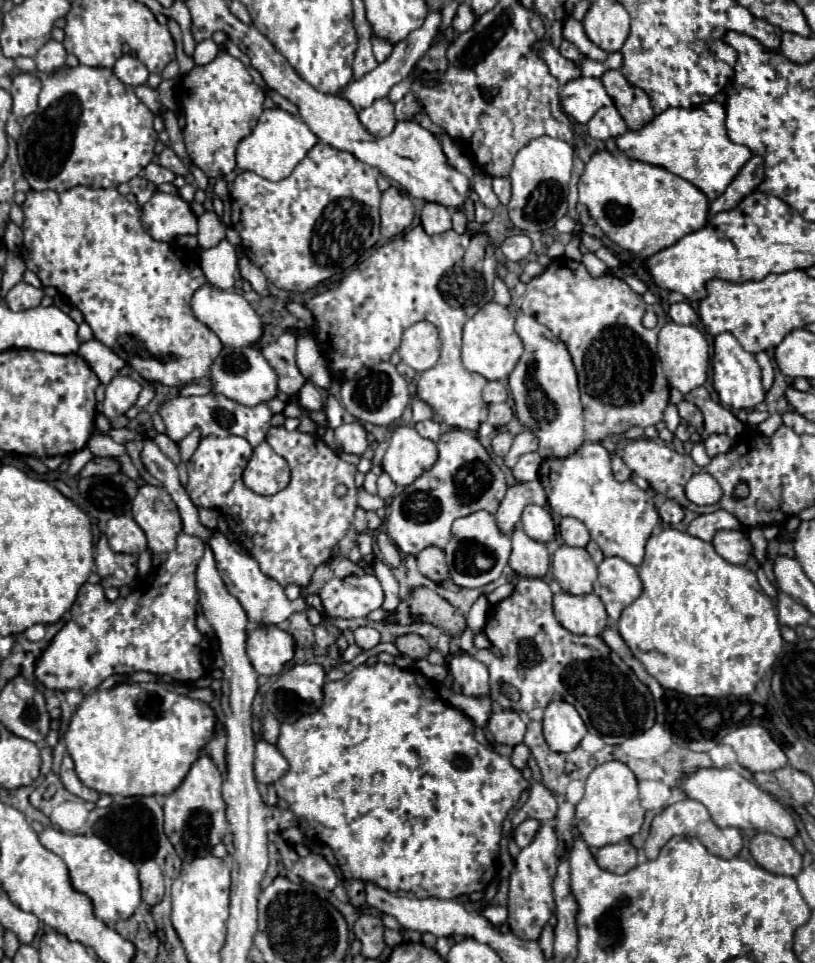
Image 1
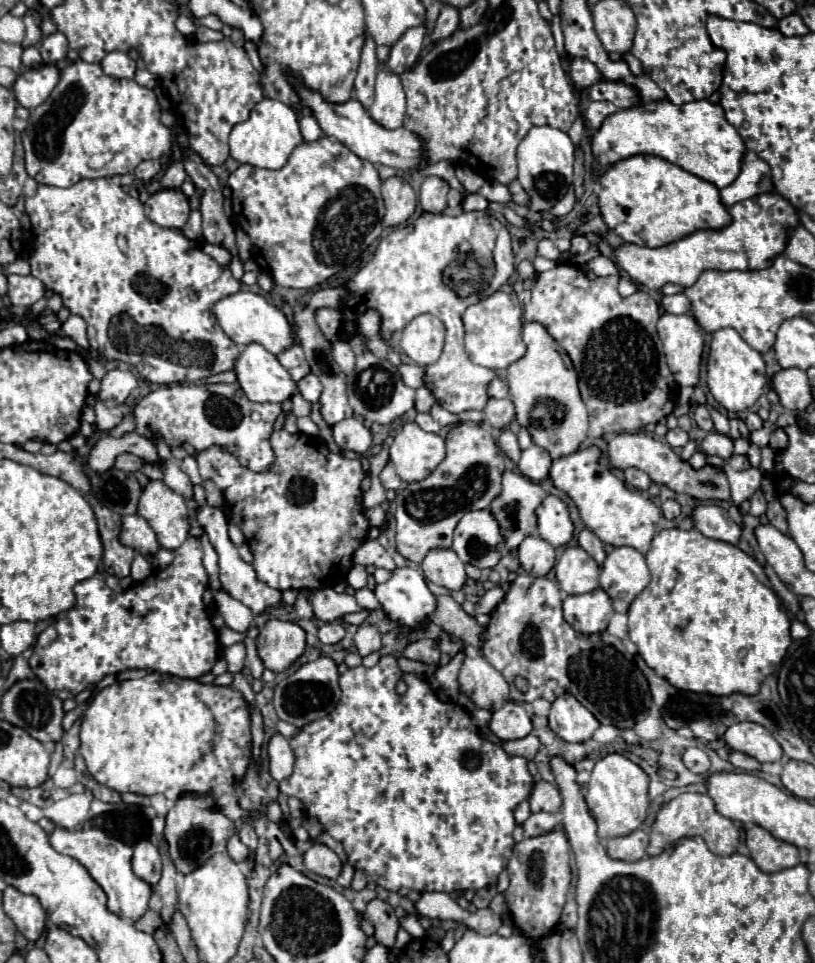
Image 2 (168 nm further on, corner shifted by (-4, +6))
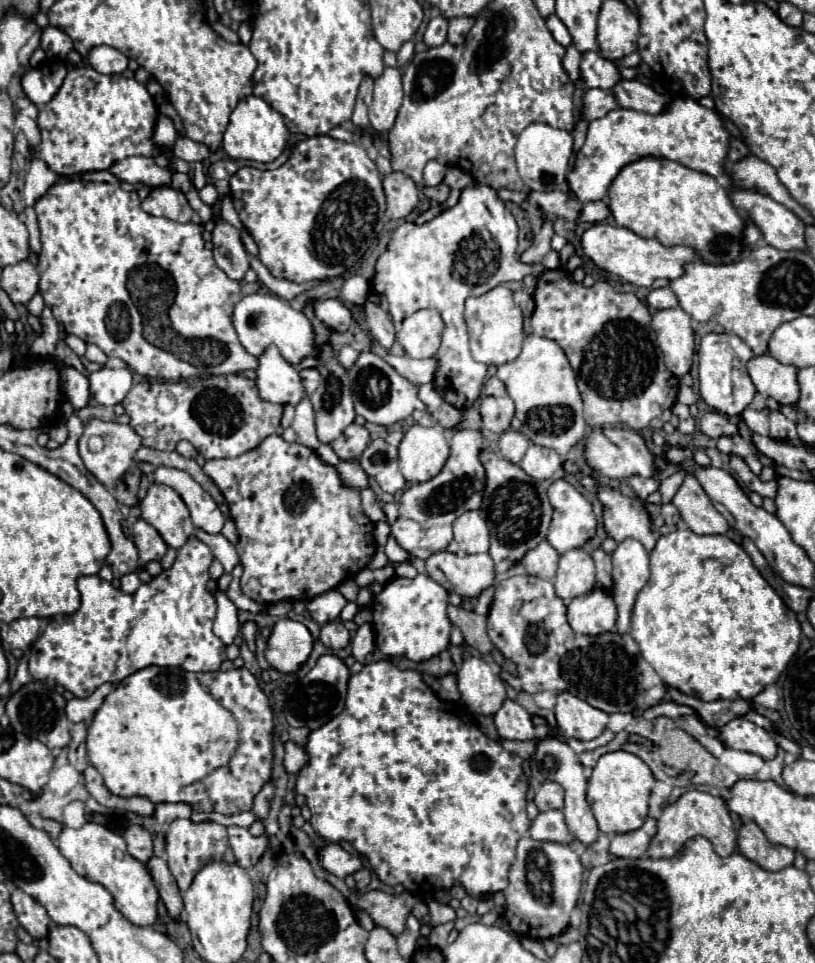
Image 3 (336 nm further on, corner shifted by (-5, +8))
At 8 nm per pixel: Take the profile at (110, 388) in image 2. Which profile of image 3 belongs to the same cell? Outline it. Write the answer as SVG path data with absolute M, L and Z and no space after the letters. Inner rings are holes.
M103 366L101 370L89 374L91 396L103 406L119 404L125 398L125 394L131 390L131 386L133 386L133 380L127 368L113 370Z

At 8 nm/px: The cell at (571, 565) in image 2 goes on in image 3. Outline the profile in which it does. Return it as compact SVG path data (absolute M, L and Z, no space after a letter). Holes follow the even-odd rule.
M581 548L565 552L559 560L559 570L553 584L561 600L573 600L591 592L597 586L593 558Z

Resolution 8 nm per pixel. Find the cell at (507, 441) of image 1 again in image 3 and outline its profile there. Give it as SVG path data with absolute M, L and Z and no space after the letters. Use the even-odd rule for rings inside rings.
M507 430L499 438L499 452L505 460L509 460L513 464L519 464L525 450L529 448L529 444L531 444L531 440L525 434L515 432L515 430Z

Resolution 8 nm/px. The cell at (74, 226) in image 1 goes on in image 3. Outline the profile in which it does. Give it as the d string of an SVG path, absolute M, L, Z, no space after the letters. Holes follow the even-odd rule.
M69 180L65 184L55 184L47 190L43 198L35 204L37 222L41 228L41 254L39 254L39 294L45 300L45 306L51 308L55 320L63 324L67 334L75 334L85 342L97 344L107 356L121 358L131 370L135 370L141 376L147 378L163 378L163 380L181 380L191 376L219 376L219 374L237 374L243 370L257 370L257 358L251 356L239 342L237 332L233 328L233 308L241 300L241 288L239 282L231 280L213 260L211 250L205 248L205 242L201 238L203 226L199 222L187 222L179 224L175 220L165 220L157 216L149 216L145 210L141 210L141 200L137 192L123 192L119 184L99 184L99 182L83 182L83 180Z

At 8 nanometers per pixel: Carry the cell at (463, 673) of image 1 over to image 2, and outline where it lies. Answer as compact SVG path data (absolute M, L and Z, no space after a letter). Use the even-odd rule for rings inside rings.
M468 656L458 676L462 692L478 706L490 712L508 702L508 682L504 676L486 662L484 656Z

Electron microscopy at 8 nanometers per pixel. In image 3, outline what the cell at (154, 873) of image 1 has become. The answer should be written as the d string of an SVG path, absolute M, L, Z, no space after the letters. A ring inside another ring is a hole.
M129 824L125 830L125 842L127 842L129 854L147 866L149 858L153 856L151 834L139 824Z

